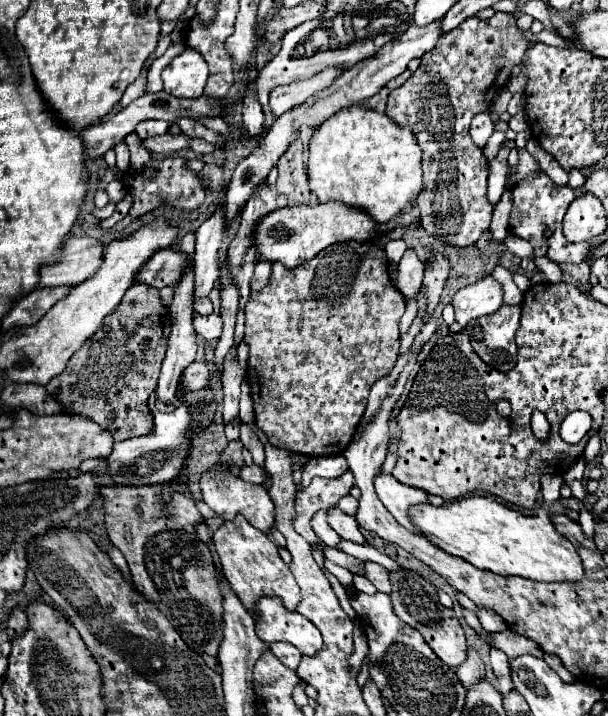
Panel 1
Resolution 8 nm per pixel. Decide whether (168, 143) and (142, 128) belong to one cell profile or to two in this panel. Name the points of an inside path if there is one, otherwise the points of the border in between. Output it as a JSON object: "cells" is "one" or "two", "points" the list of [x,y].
{"cells":"two","points":[[142,141],[152,138],[153,136],[160,136],[168,133]]}

